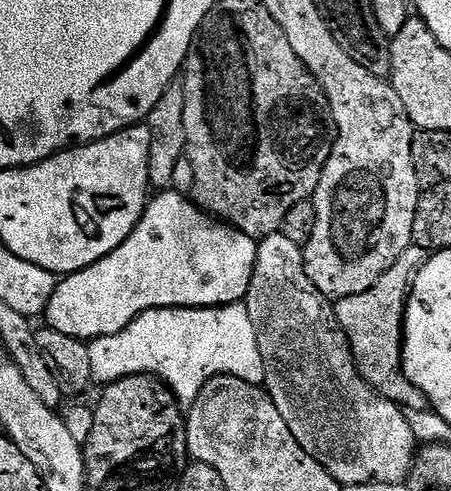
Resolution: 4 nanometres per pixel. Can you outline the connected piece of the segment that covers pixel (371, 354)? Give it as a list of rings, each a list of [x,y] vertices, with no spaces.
[[[415,245],[406,249],[366,293],[335,300],[336,320],[350,341],[358,373],[379,395],[394,401],[405,412],[429,410],[428,398],[418,385],[414,385],[404,372],[404,307],[408,304],[408,292],[412,279],[426,258],[426,252]]]

